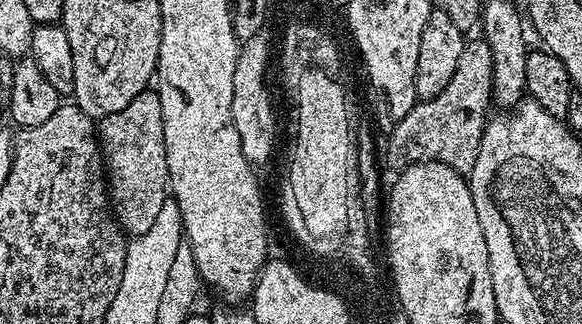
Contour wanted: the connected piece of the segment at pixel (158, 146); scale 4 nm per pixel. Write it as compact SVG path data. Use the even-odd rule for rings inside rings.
M149 89L138 93L138 97L134 97L134 101L126 105L126 109L118 109L118 113L110 113L99 120L98 142L106 175L110 180L110 203L120 226L132 237L148 232L154 226L154 221L158 221L158 213L162 213L162 205L170 197L160 92Z

